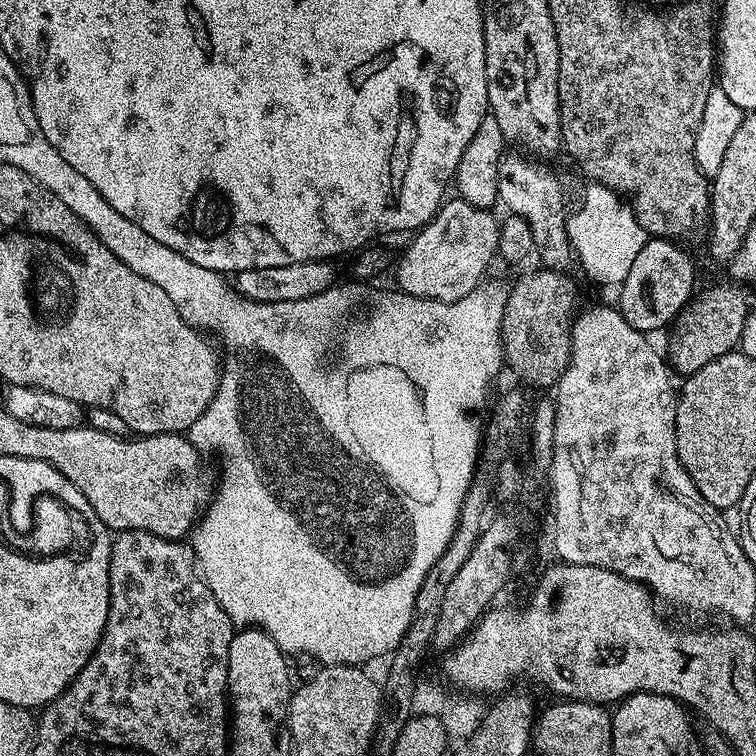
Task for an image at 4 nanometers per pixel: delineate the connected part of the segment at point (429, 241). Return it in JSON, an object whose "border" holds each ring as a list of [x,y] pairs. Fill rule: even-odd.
{"border":[[[448,198],[445,199],[444,203],[440,205],[439,210],[436,211],[436,215],[432,217],[430,223],[425,224],[423,228],[419,229],[415,233],[416,241],[409,246],[404,252],[404,257],[400,260],[400,265],[396,268],[396,280],[398,283],[399,291],[404,292],[407,296],[417,296],[423,300],[441,300],[442,302],[454,302],[458,298],[462,298],[466,294],[470,294],[474,289],[480,285],[485,279],[488,267],[492,264],[492,259],[496,260],[499,250],[499,232],[500,232],[500,220],[497,217],[492,217],[493,214],[489,209],[479,208],[478,206],[471,205],[470,202],[466,202],[461,198]]]}

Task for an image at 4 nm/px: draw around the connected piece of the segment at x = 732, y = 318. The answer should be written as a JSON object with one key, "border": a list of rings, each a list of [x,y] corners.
{"border":[[[735,283],[732,284],[716,284],[709,292],[704,292],[701,296],[699,293],[689,300],[683,312],[671,325],[672,337],[668,340],[666,356],[677,373],[680,371],[684,372],[683,374],[691,374],[702,370],[706,362],[722,358],[722,354],[733,351],[739,345],[748,321],[750,305],[747,294],[743,292],[745,289]]]}

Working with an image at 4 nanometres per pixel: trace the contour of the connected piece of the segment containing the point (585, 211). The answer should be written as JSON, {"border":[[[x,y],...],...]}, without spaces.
{"border":[[[589,183],[584,192],[584,201],[576,213],[567,217],[568,242],[578,257],[578,264],[592,280],[600,284],[618,286],[630,274],[634,258],[646,242],[646,233],[634,214],[631,203],[620,193],[601,184]]]}

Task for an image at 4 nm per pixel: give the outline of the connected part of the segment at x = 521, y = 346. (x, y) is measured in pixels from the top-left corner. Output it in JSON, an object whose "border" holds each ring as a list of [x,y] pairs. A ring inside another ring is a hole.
{"border":[[[547,266],[537,267],[537,272],[528,272],[517,278],[508,288],[506,306],[502,314],[500,341],[504,351],[504,364],[521,380],[521,385],[532,388],[551,389],[562,378],[572,353],[572,321],[577,315],[576,284],[564,270]]]}

